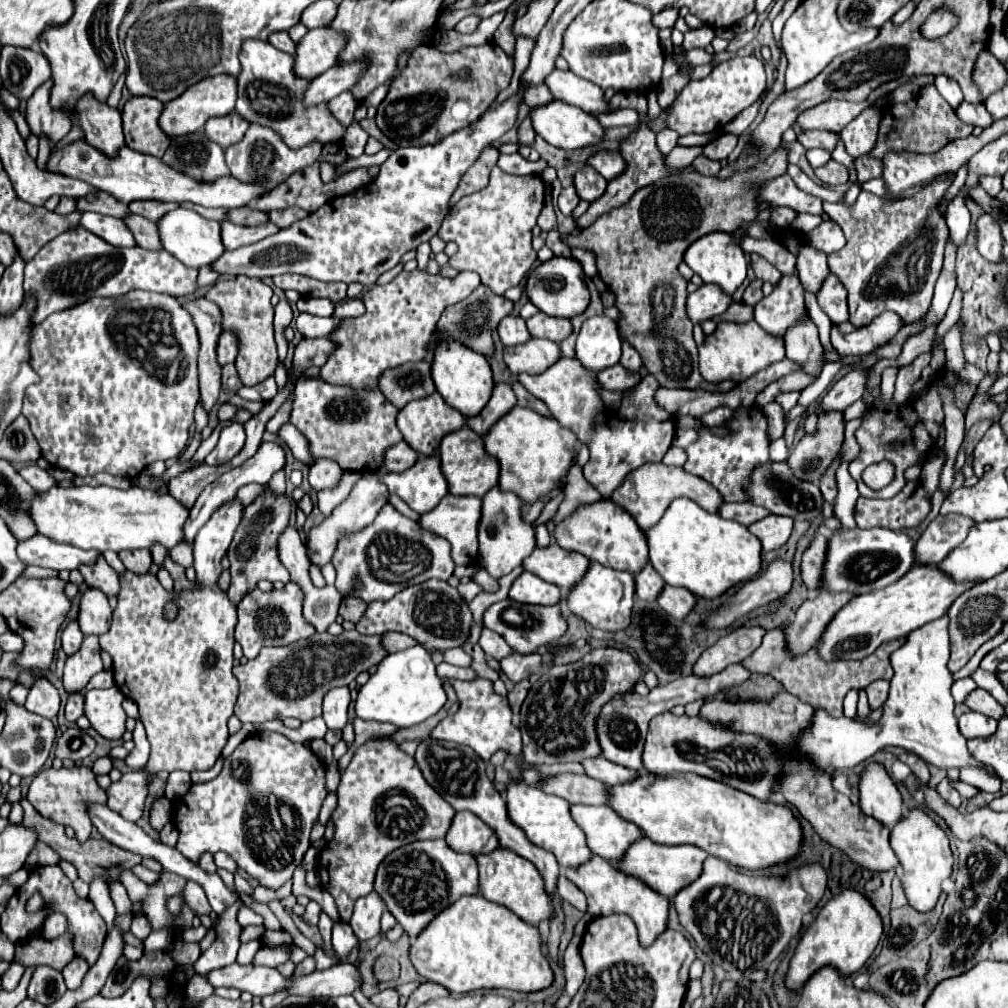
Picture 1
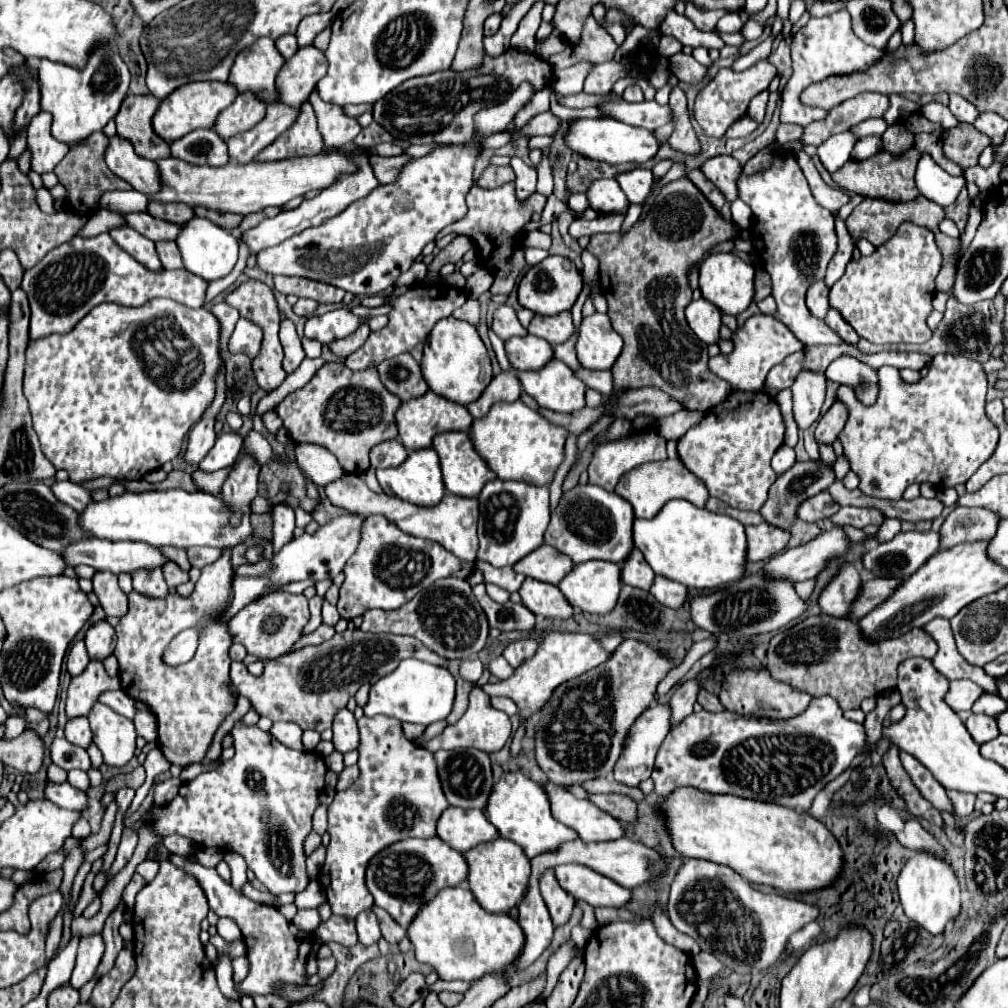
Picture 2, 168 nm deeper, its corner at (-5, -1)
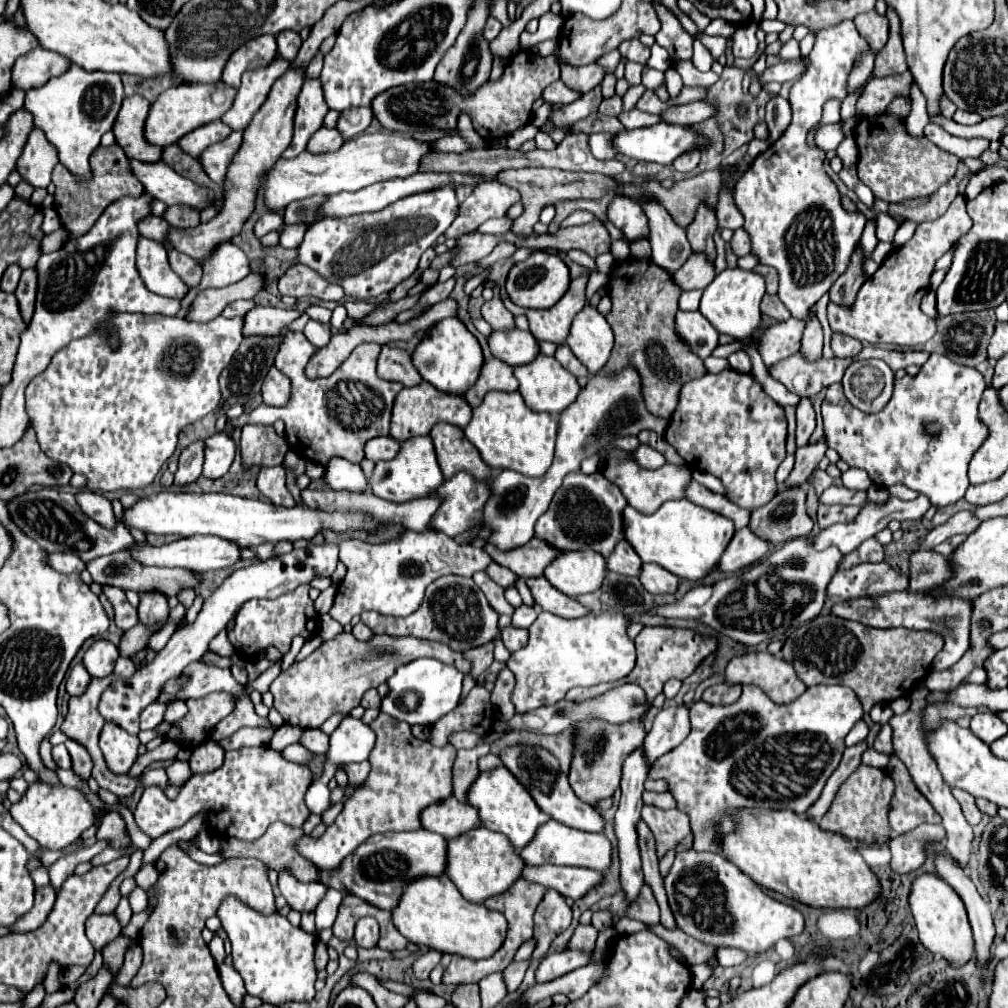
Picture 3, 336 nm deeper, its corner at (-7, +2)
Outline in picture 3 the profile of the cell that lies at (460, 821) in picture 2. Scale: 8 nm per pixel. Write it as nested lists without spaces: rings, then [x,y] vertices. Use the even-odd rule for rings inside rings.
[[[450,795],[440,803],[428,805],[420,813],[420,823],[424,829],[434,831],[444,839],[452,839],[472,827],[478,827],[480,819],[476,819],[476,811],[472,811],[468,803],[460,803],[454,795]]]

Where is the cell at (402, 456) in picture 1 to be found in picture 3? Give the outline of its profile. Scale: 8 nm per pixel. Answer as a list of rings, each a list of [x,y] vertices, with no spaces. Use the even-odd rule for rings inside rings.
[[[374,437],[364,445],[364,453],[368,459],[384,461],[384,459],[394,459],[400,451],[400,443],[392,437]]]

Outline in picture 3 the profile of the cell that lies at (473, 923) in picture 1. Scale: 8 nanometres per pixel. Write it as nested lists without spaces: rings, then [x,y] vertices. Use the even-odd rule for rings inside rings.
[[[420,877],[412,881],[392,909],[392,923],[412,943],[426,945],[442,953],[460,953],[470,959],[488,959],[500,949],[506,935],[506,919],[500,911],[490,911],[482,903],[466,901],[456,885],[440,877]]]

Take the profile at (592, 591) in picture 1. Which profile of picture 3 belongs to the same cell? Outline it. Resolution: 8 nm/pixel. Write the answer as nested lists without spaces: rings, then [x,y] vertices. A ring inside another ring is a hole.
[[[562,551],[544,569],[550,585],[568,597],[596,591],[604,575],[604,557],[596,551]]]

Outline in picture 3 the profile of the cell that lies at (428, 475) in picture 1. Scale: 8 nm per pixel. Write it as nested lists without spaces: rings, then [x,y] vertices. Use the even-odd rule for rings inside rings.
[[[414,437],[414,439],[406,439],[400,443],[400,453],[394,459],[376,463],[374,473],[370,477],[370,491],[380,499],[394,501],[394,503],[406,503],[406,501],[430,495],[436,487],[440,487],[442,481],[444,477],[436,461],[432,439]]]

